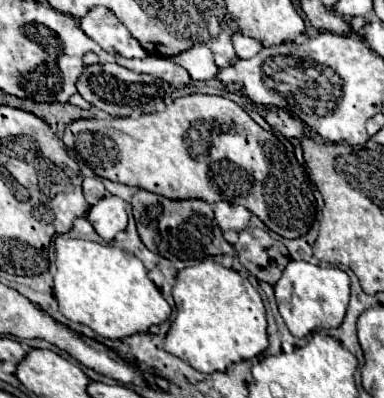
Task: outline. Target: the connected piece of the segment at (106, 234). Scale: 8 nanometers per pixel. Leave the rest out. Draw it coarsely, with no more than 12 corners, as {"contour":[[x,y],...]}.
{"contour":[[103,196],[87,212],[95,232],[111,242],[127,228],[125,202]]}

